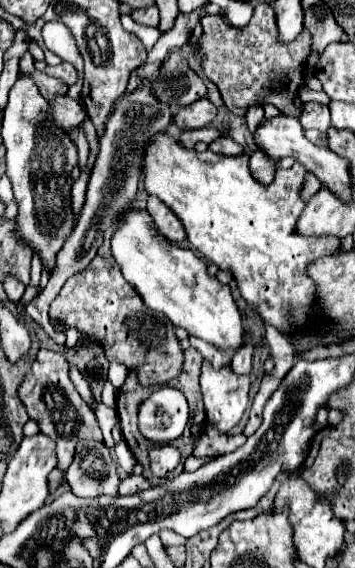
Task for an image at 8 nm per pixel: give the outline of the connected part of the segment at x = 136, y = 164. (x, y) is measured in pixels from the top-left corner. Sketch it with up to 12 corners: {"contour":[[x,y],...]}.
{"contour":[[149,78],[115,102],[77,228],[23,306],[57,344],[49,304],[135,202],[141,148],[171,124]]}

